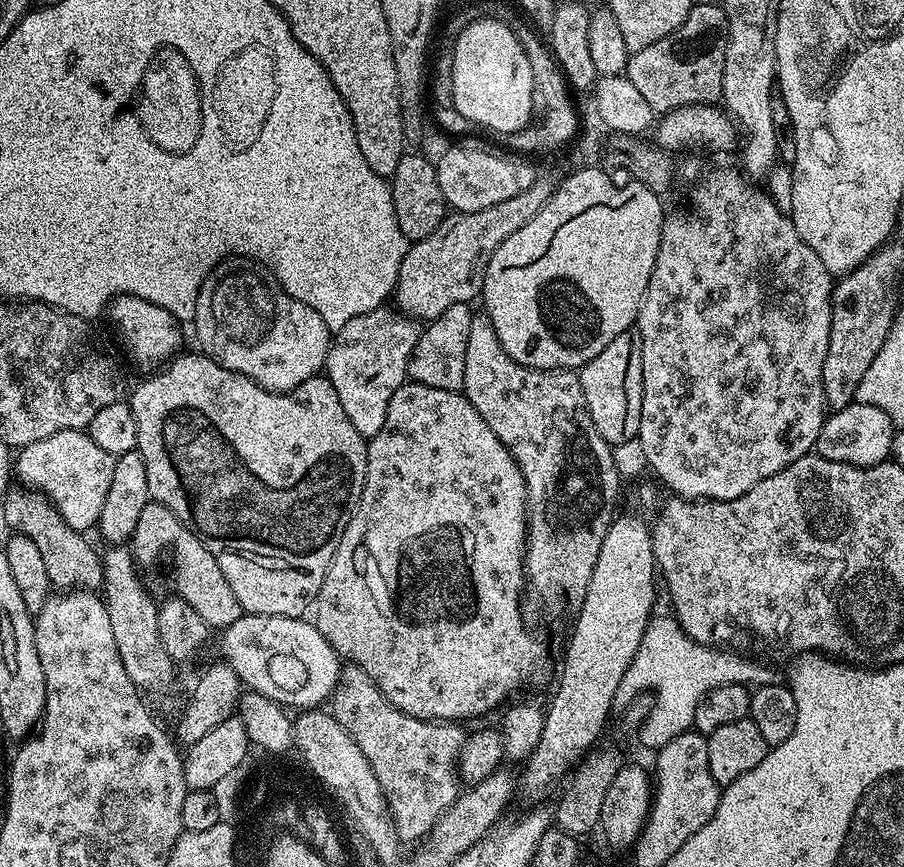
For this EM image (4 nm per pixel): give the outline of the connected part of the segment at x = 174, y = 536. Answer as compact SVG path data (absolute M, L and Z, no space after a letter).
M149 502L145 506L142 514L138 517L137 528L132 532L130 547L132 556L136 560L137 569L145 577L157 576L158 579L164 580L165 586L172 591L169 593L185 600L208 623L209 629L226 629L242 614L238 598L234 598L234 590L230 590L230 582L226 582L226 574L222 574L214 554L210 554L210 550L203 544L199 536L192 529L186 527L166 505Z

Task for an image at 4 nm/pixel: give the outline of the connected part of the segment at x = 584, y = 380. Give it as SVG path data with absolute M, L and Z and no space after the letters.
M631 331L618 334L602 354L579 369L584 405L590 418L607 444L613 446L634 440L640 434L642 414L642 354L640 341Z

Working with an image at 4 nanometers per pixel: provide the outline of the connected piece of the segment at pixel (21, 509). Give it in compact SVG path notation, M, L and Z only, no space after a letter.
M28 490L9 491L3 497L4 520L13 533L30 538L42 554L42 563L50 574L50 582L56 590L100 590L104 587L104 565L101 553L92 549L85 533L74 530L58 514L47 500Z

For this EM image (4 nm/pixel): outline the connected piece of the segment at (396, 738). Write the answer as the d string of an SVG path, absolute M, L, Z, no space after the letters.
M345 663L340 681L330 697L330 711L366 754L370 770L384 791L388 813L402 842L420 842L462 792L458 771L460 748L466 739L456 722L419 720L398 710L378 690L378 686L357 664Z

